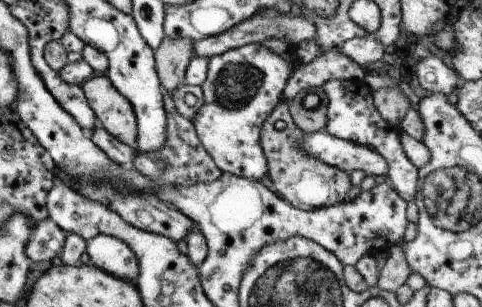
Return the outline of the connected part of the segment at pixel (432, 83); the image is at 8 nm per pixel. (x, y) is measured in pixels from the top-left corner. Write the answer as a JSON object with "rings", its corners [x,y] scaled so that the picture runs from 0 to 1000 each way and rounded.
{"rings":[[[900,173],[865,205],[863,251],[884,296],[923,313],[952,290],[959,270],[934,202]]]}

